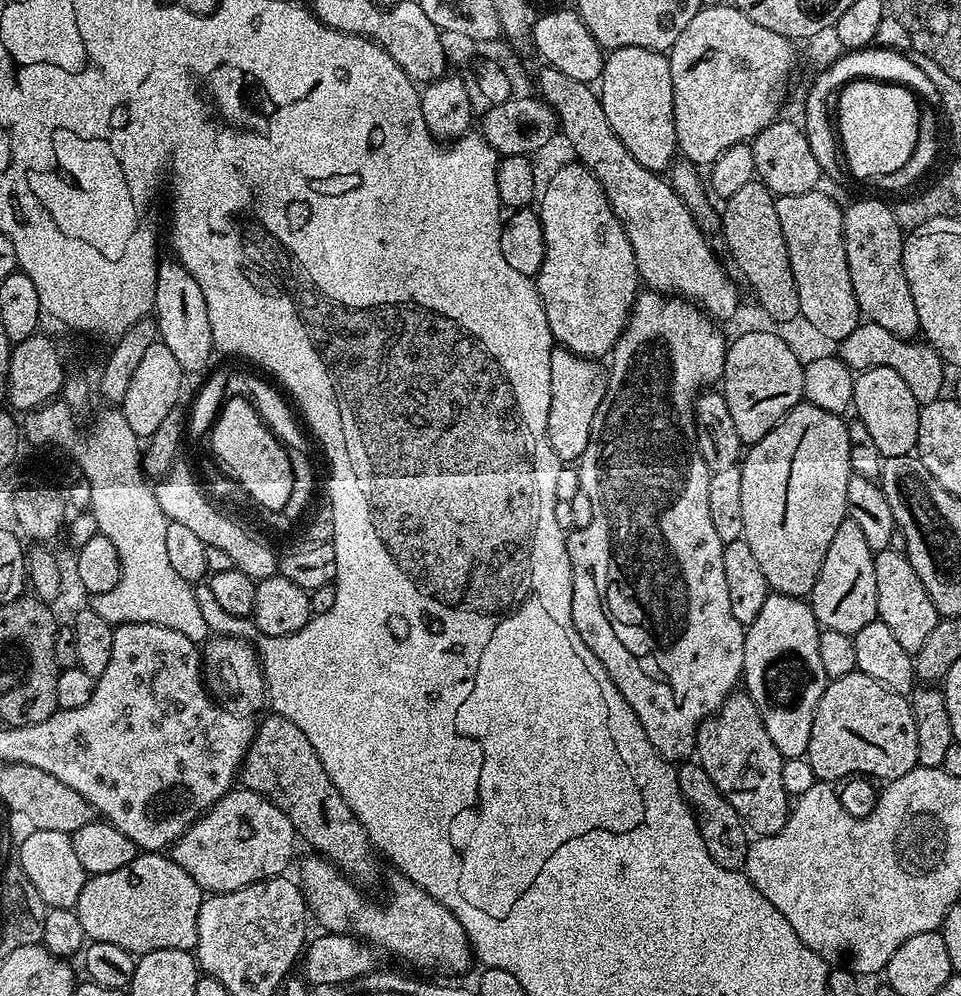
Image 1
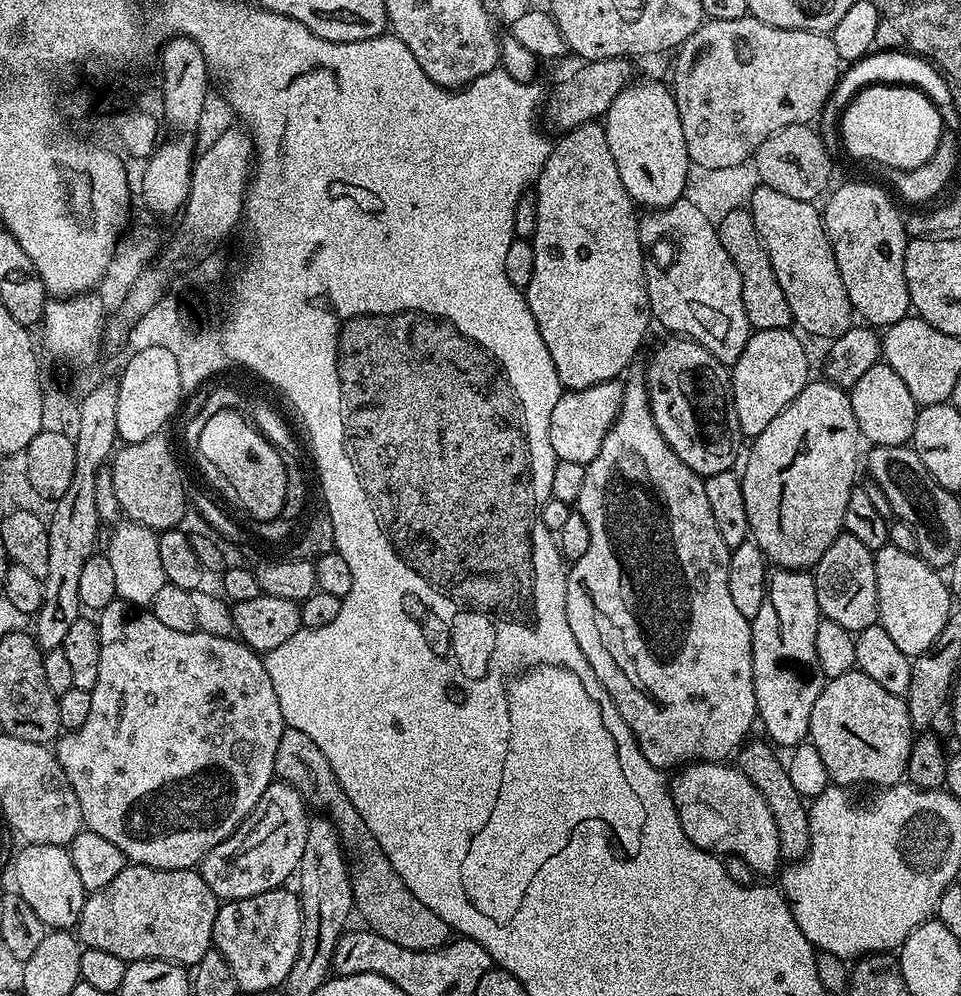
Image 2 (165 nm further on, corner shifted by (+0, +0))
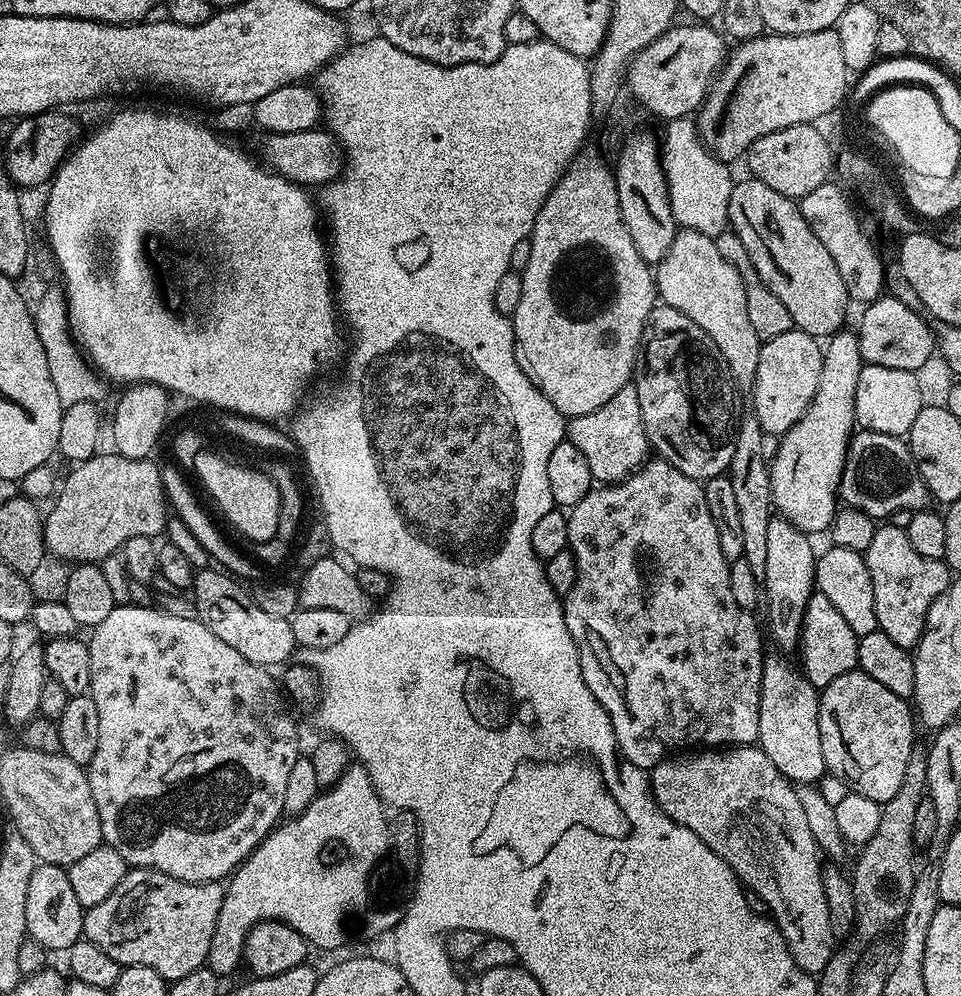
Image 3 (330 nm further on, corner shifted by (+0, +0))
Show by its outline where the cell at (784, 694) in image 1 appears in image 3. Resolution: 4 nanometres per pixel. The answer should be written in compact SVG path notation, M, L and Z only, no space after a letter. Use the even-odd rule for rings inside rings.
M776 514L773 515L772 521L770 522L770 530L766 530L766 539L767 539L767 553L766 553L766 574L764 575L764 579L762 581L762 596L766 601L766 608L768 604L768 616L772 619L772 640L777 649L781 653L784 654L792 654L797 651L799 642L800 642L800 628L804 625L804 611L806 610L806 606L808 605L808 599L810 599L814 594L814 589L816 587L816 557L818 555L817 549L812 549L812 544L810 541L809 533L802 532L800 529L796 528L792 525L789 520L784 519L783 516Z

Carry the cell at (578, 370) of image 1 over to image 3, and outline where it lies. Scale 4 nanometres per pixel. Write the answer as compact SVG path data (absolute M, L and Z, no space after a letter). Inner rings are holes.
M629 382L598 410L590 414L573 416L566 424L566 440L582 452L589 466L593 481L600 484L617 484L635 472L650 456L648 435L642 422L642 410L638 406L638 390Z

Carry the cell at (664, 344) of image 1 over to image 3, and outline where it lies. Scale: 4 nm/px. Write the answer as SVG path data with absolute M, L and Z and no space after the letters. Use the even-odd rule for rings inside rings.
M649 458L617 484L592 486L588 493L567 513L569 538L567 547L576 555L578 578L574 590L563 597L564 621L578 646L578 658L582 666L582 678L590 686L590 694L606 710L616 735L617 749L625 760L634 766L651 770L675 748L697 746L752 746L760 739L758 734L758 710L760 709L760 683L766 647L760 641L760 628L756 616L742 610L734 602L730 590L730 561L718 546L718 526L710 518L710 506L706 506L706 494L701 481L682 474L670 462Z

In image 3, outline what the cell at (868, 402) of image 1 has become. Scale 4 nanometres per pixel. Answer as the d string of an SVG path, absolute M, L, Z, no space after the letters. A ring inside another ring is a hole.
M865 364L858 374L858 394L854 394L854 410L856 423L863 431L907 437L910 426L914 426L914 418L918 418L924 407L915 372Z

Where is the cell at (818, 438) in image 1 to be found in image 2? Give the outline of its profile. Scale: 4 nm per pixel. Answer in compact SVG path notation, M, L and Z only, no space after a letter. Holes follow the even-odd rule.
M827 378L809 379L808 385L796 397L789 402L786 410L782 410L782 414L778 414L778 418L774 418L774 422L770 422L770 426L766 426L766 430L762 430L762 434L758 434L752 441L752 449L748 452L748 461L742 467L742 498L746 498L746 518L748 519L748 531L751 539L756 545L762 549L765 557L776 568L794 568L797 570L811 569L822 558L822 554L826 554L826 550L830 546L830 542L834 542L834 538L841 535L844 527L844 515L846 514L846 502L850 502L850 494L856 480L856 451L862 445L862 437L860 427L854 418L854 410L852 409L851 395L845 389L833 384Z

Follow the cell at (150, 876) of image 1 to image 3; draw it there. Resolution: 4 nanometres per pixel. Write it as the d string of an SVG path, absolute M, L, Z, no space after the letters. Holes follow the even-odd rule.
M133 867L114 886L114 894L85 911L83 939L102 946L121 966L150 966L164 980L181 980L205 967L224 890L220 882L182 882L153 868Z

